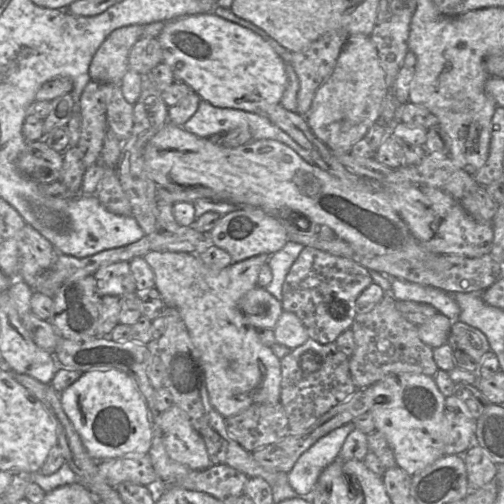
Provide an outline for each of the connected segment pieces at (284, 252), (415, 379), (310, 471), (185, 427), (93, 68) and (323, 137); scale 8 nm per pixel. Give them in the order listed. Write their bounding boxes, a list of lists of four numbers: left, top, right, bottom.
[[265,241,304,301],[367,373,448,476],[288,422,355,496],[157,404,212,470],[89,25,145,85],[305,35,388,155]]

